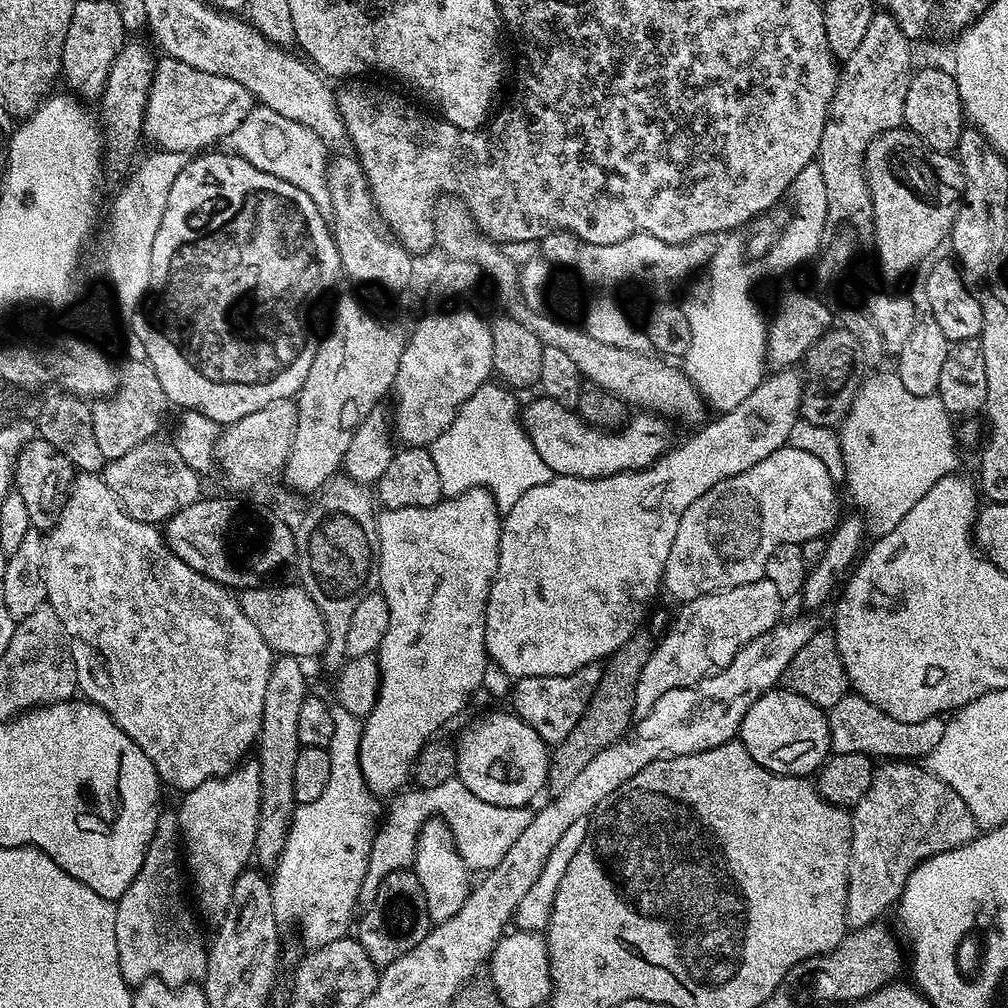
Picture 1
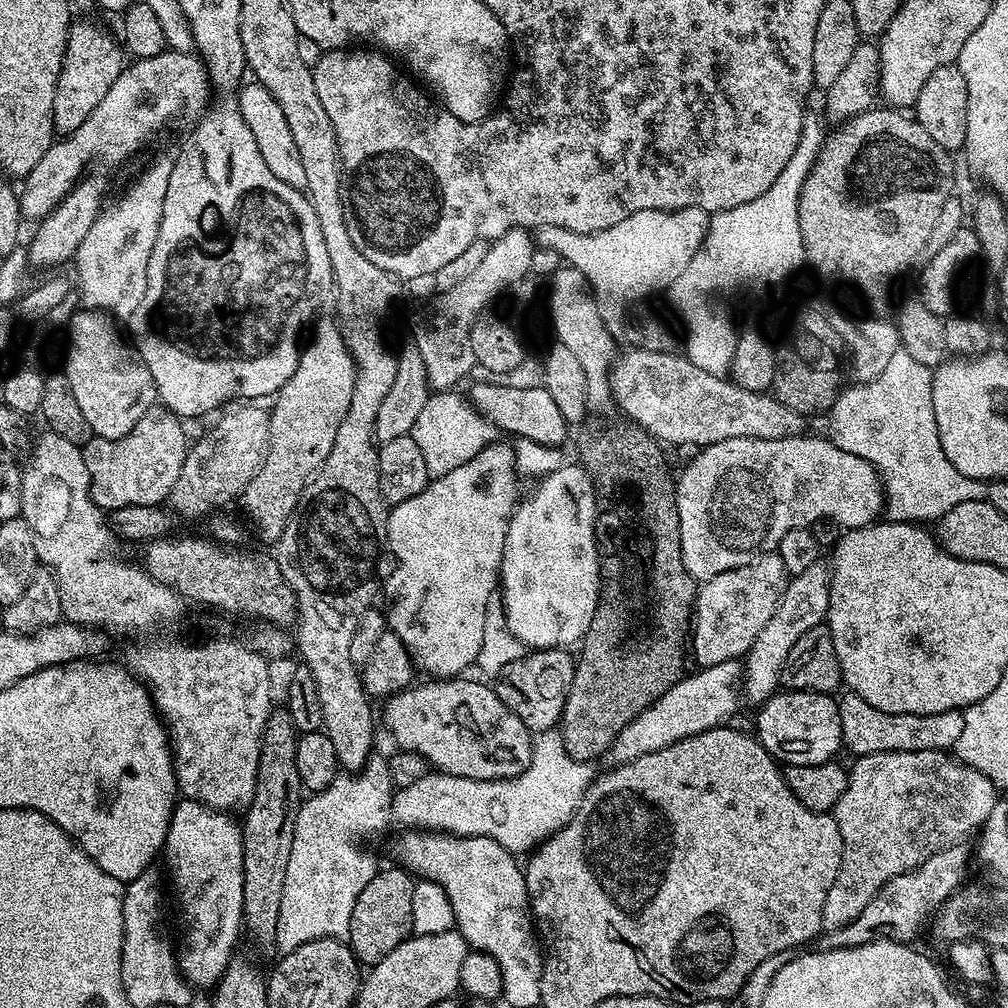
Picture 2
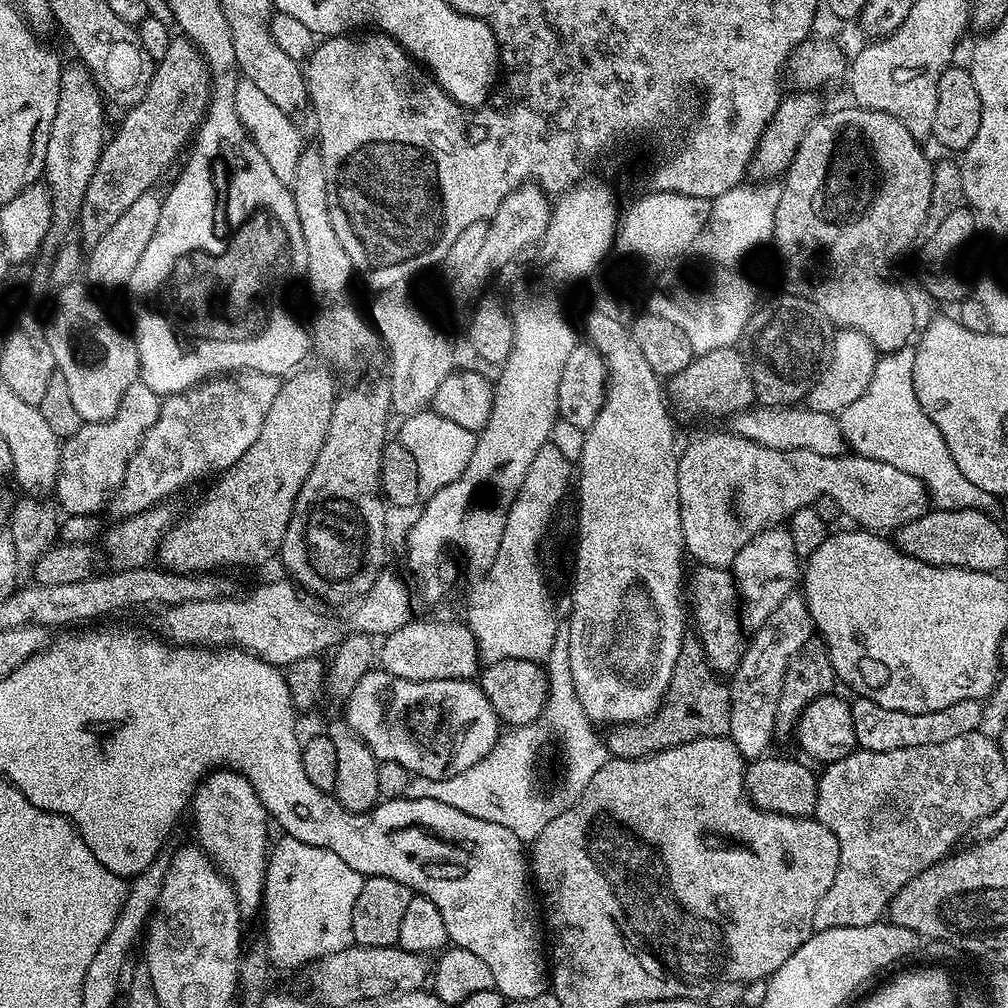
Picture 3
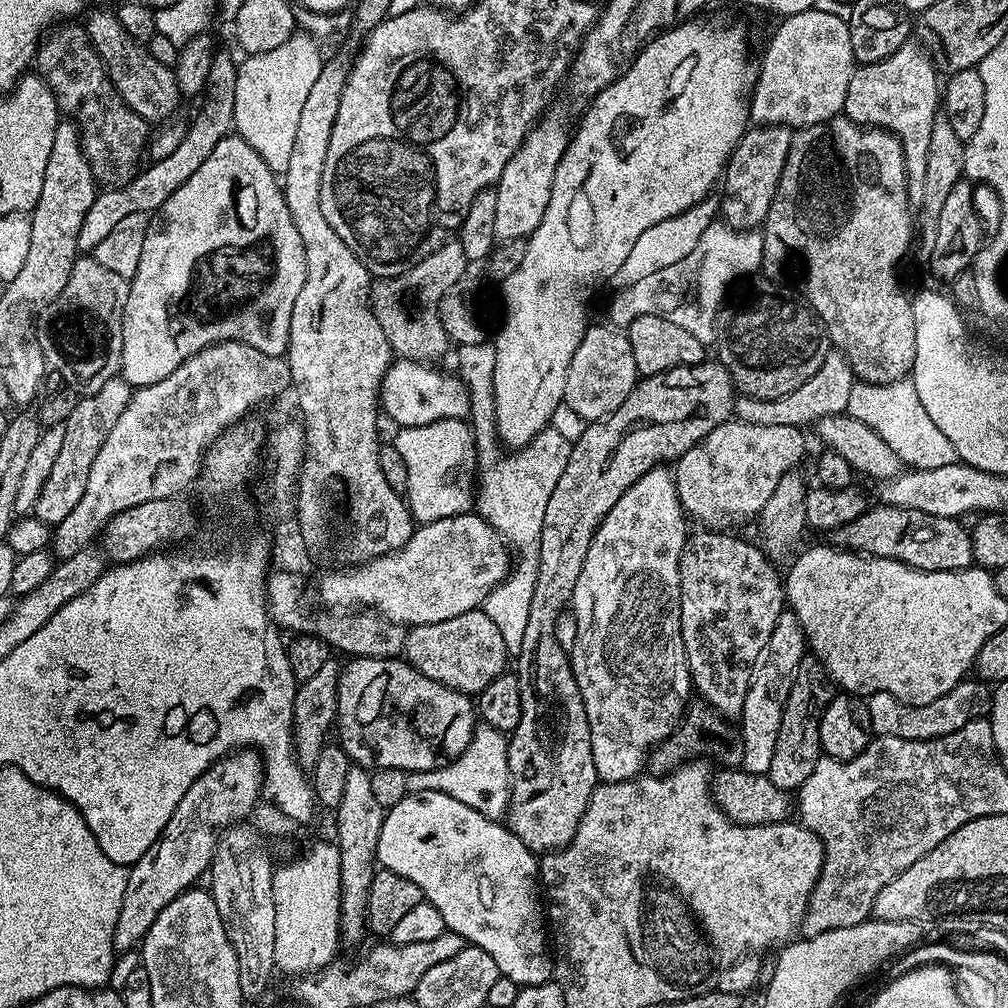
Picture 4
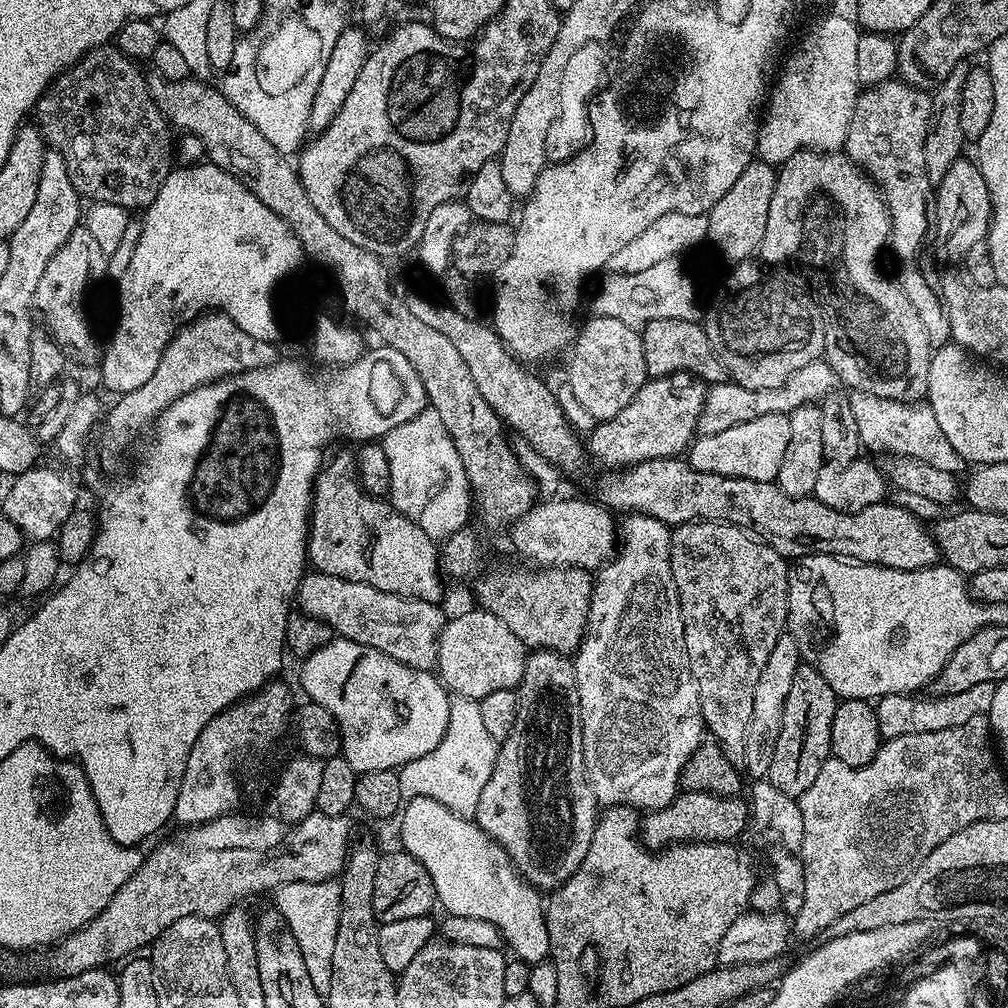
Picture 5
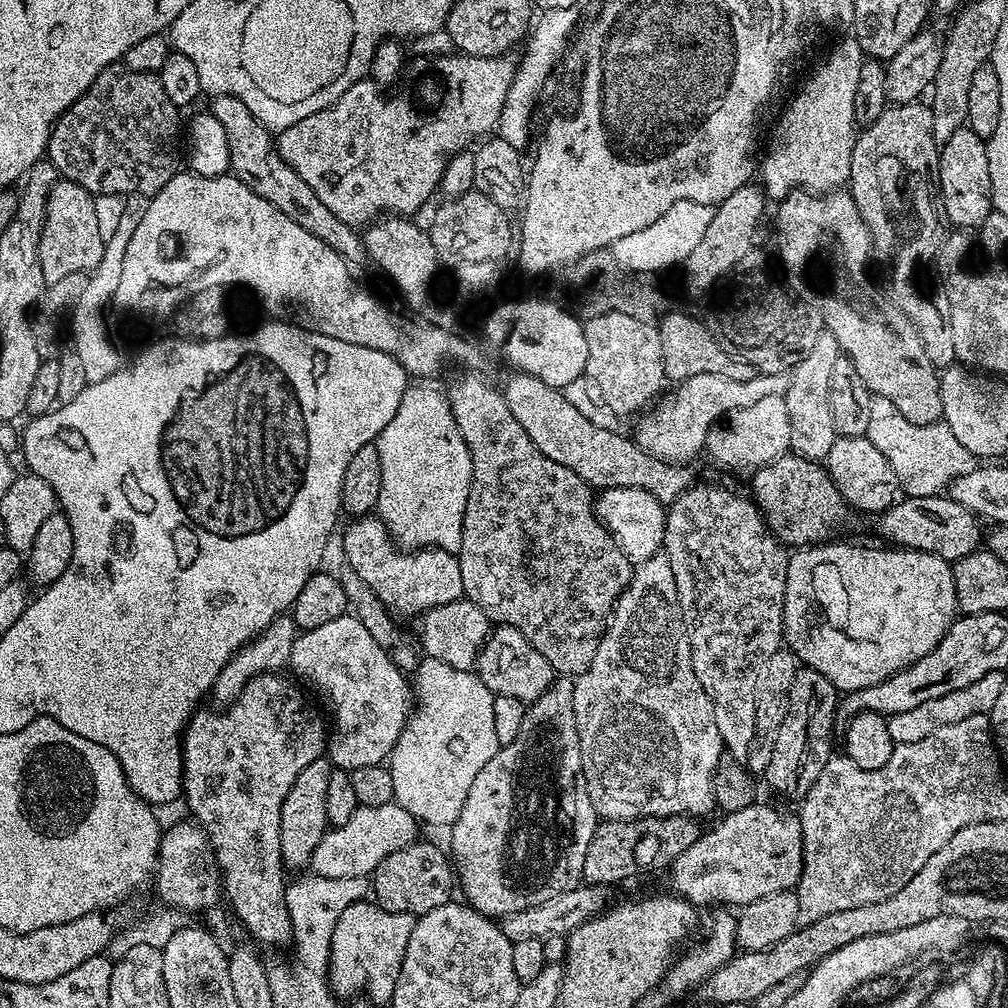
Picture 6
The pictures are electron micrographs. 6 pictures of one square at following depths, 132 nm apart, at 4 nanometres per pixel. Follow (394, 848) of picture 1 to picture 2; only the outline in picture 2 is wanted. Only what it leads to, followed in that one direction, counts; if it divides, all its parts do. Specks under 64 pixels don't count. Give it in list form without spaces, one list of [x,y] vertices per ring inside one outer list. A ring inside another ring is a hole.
[[[559,731],[541,732],[532,746],[530,766],[522,774],[508,780],[475,780],[461,776],[446,776],[443,772],[429,771],[410,791],[400,790],[392,797],[392,819],[404,830],[431,830],[451,832],[453,836],[489,836],[494,838],[507,852],[521,854],[548,837],[559,832],[568,823],[594,779],[591,763],[575,760],[566,754]]]

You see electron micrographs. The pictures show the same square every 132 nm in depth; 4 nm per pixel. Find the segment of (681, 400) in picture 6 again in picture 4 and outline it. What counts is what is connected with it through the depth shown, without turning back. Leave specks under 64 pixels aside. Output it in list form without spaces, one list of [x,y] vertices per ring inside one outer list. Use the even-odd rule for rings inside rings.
[[[829,351],[828,357],[822,362],[818,374],[814,374],[798,390],[790,390],[782,398],[759,400],[753,396],[741,395],[736,401],[734,416],[737,420],[745,420],[754,426],[794,426],[800,428],[804,424],[815,425],[817,421],[828,415],[847,413],[850,402],[850,390],[854,383],[852,367],[841,352]]]

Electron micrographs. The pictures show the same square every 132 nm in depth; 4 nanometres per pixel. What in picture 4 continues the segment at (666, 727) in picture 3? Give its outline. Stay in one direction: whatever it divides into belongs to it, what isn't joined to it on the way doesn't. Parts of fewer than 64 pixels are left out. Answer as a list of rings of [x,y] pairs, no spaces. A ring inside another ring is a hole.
[[[696,698],[687,705],[680,723],[671,734],[648,753],[646,768],[654,776],[666,776],[675,768],[680,768],[692,760],[711,762],[713,765],[720,764],[716,766],[724,770],[740,768],[743,745],[744,743],[740,741],[740,733],[734,727],[733,721],[725,718],[720,712],[714,711],[703,700]]]

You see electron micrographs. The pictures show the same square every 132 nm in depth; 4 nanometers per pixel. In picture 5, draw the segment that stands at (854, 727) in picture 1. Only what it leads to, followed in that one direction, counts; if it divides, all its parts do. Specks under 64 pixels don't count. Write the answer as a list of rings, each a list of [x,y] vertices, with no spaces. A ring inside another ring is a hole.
[[[978,682],[978,686],[970,686],[970,690],[961,690],[958,694],[946,694],[945,696],[935,694],[882,696],[874,704],[878,718],[878,730],[884,740],[893,740],[902,738],[902,734],[930,734],[930,730],[950,730],[950,726],[966,726],[970,718],[988,715],[995,693],[995,683]]]

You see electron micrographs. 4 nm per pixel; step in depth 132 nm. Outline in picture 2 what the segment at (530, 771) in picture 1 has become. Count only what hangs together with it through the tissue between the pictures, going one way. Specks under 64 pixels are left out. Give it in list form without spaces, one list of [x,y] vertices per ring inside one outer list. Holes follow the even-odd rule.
[[[436,678],[387,697],[388,732],[396,739],[395,747],[416,752],[446,776],[508,780],[522,774],[530,766],[533,733],[496,697],[495,687],[464,679]]]

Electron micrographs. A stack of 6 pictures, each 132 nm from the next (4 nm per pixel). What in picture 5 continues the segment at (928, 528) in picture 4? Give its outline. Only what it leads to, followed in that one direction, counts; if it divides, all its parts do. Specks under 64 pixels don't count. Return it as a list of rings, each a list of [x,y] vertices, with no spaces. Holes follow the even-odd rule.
[[[684,458],[647,460],[635,464],[633,468],[605,471],[603,475],[604,477],[596,484],[595,495],[599,503],[609,510],[621,508],[624,514],[653,516],[658,518],[658,522],[669,526],[688,524],[691,520],[713,520],[733,524],[763,540],[778,555],[792,562],[804,556],[839,556],[841,560],[849,562],[877,564],[883,568],[909,572],[919,568],[931,568],[941,559],[940,547],[936,545],[936,537],[932,535],[931,527],[927,523],[924,525],[910,509],[903,508],[900,504],[881,502],[874,506],[866,506],[866,510],[861,512],[839,512],[830,510],[830,506],[818,502],[812,496],[802,498],[787,496],[779,484],[771,480],[758,482],[748,478],[699,472]]]

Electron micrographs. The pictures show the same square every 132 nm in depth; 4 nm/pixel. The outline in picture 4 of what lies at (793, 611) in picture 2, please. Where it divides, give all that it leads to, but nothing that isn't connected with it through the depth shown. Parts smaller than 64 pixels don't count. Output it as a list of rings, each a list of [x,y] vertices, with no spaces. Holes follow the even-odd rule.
[[[786,610],[774,622],[774,634],[762,646],[758,662],[750,678],[750,690],[746,690],[746,702],[738,717],[738,731],[742,746],[743,771],[755,776],[767,776],[770,761],[774,758],[774,746],[778,742],[778,730],[784,713],[784,700],[790,694],[794,682],[798,679],[796,671],[806,655],[804,631],[798,618],[791,610]]]

